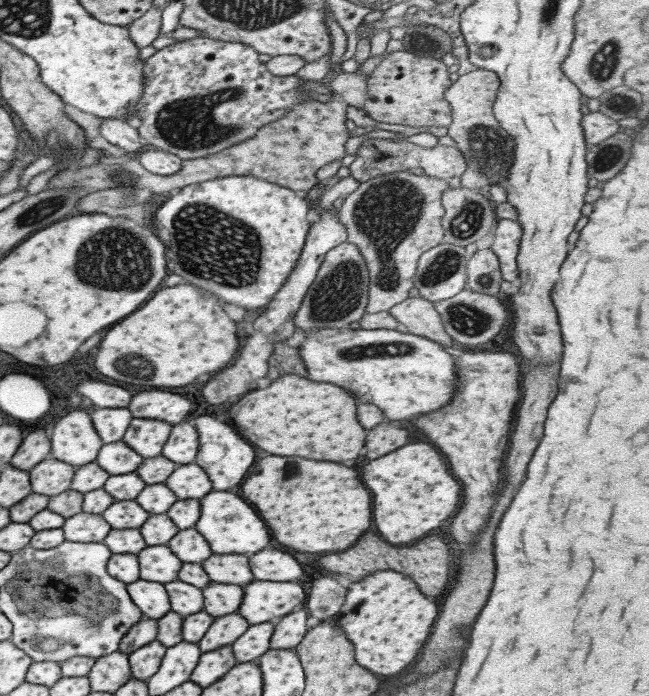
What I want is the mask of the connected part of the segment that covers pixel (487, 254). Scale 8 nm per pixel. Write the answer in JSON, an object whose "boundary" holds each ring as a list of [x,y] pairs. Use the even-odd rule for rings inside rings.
{"boundary":[[[491,249],[470,255],[466,288],[482,294],[497,295],[502,281],[499,258]]]}

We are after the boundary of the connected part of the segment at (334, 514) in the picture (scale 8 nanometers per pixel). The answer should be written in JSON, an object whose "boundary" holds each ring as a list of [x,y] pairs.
{"boundary":[[[266,456],[258,460],[248,478],[242,482],[242,498],[246,498],[262,520],[268,524],[270,534],[284,546],[300,552],[336,552],[350,548],[372,524],[372,496],[360,482],[356,470],[322,460],[304,460],[298,456]]]}

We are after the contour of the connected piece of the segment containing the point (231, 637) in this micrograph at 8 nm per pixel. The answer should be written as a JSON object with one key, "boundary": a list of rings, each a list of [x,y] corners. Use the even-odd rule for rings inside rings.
{"boundary":[[[237,612],[215,618],[206,634],[199,640],[199,648],[204,653],[231,645],[249,626],[248,621]]]}

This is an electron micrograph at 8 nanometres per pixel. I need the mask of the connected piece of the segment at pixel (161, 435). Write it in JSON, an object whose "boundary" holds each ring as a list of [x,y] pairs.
{"boundary":[[[133,418],[123,436],[128,444],[144,459],[161,454],[165,442],[170,436],[173,425],[165,420]]]}

